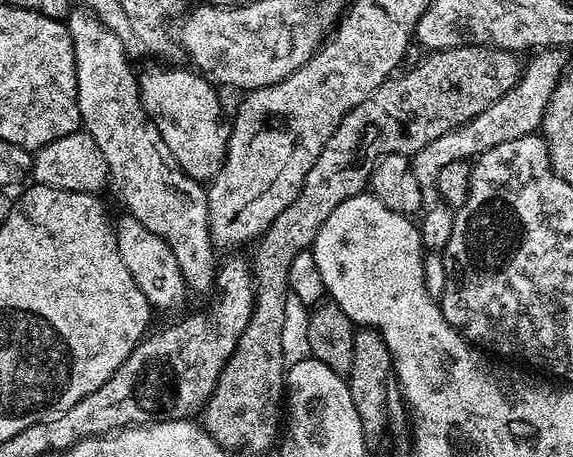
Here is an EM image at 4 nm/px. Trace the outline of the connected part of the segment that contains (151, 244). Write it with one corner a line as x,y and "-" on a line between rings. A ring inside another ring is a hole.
128,214
116,217
115,231
119,258
123,258
123,266
127,266
127,274
131,274
131,278
135,278
135,286
139,286
139,290
143,290
149,305
154,309
179,307
185,300
187,287
171,246
159,234
150,232
146,226

